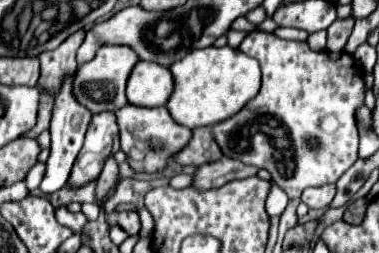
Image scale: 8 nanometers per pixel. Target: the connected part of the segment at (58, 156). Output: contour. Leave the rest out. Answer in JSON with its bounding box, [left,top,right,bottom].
[41,74,91,194]

